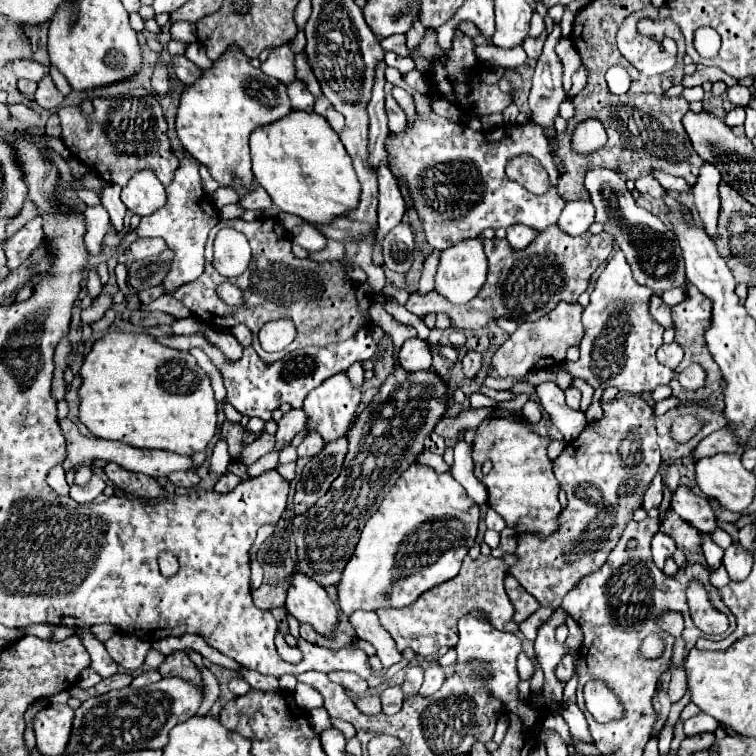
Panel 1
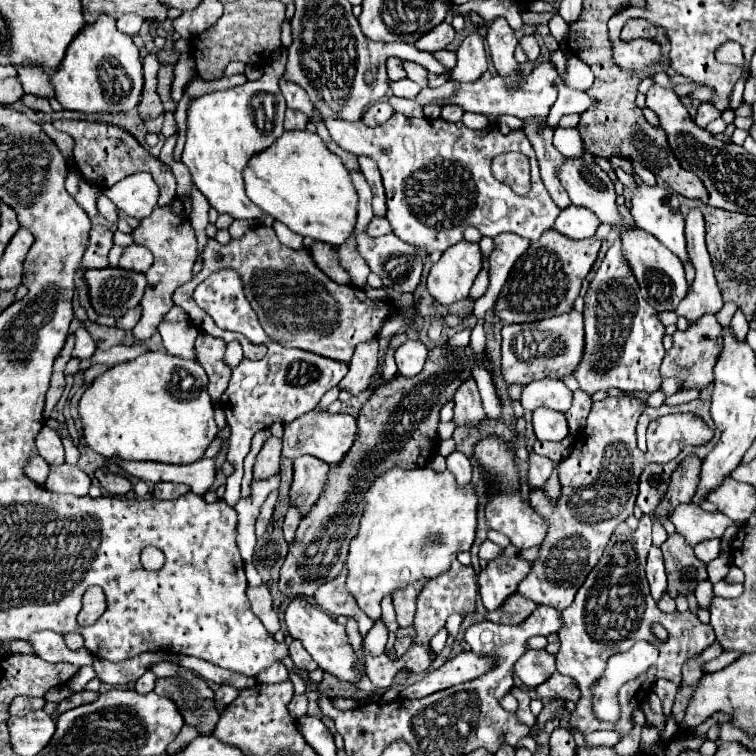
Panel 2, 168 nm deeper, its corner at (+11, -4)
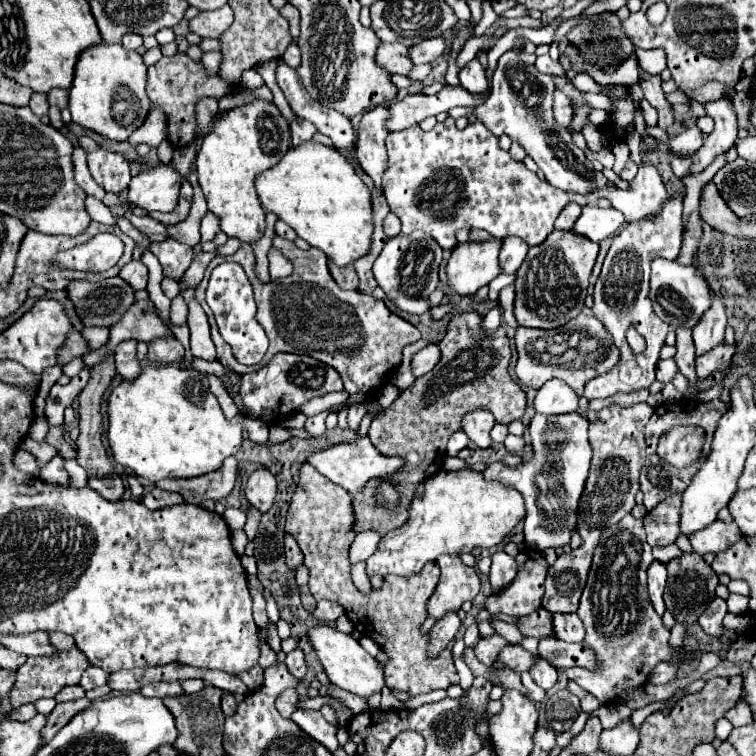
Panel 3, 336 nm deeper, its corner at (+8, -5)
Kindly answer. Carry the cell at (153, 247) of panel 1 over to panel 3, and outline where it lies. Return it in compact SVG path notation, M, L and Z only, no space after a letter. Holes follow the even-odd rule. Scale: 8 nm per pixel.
M130 261L128 265L124 265L120 269L120 277L132 285L134 291L140 291L140 289L146 289L148 285L148 269L142 261Z

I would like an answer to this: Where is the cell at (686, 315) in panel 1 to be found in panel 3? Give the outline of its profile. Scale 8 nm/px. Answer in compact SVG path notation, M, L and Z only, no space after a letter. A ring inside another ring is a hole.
M718 345L716 349L712 349L710 353L702 355L700 359L696 359L696 373L700 379L710 377L712 373L720 371L720 373L728 373L730 371L730 359L734 355L734 345Z

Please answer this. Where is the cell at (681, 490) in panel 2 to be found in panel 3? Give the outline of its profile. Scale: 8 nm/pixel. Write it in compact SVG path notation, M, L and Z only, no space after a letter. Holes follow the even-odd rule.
M672 495L656 505L644 517L644 529L648 535L648 543L652 547L664 547L676 541L678 537L678 521L680 521L680 505L682 495Z

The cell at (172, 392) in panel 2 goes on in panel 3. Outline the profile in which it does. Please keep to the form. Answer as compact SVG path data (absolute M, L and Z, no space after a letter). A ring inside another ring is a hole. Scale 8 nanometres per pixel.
M148 365L134 381L122 381L110 395L108 403L108 441L114 453L114 459L128 467L138 477L156 483L160 479L190 479L200 477L210 471L220 469L226 457L234 455L242 447L242 427L252 427L252 419L238 415L238 421L228 421L208 389L208 377L200 371L180 369L176 365Z

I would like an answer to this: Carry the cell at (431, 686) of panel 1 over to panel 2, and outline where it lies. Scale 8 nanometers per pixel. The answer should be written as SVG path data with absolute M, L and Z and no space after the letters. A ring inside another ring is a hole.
M461 652L453 660L447 660L441 668L427 672L419 682L401 690L401 696L403 698L425 698L433 692L439 692L449 686L455 686L455 684L461 684L461 682L467 682L467 680L481 676L493 664L495 664L493 658L475 656L473 652Z

